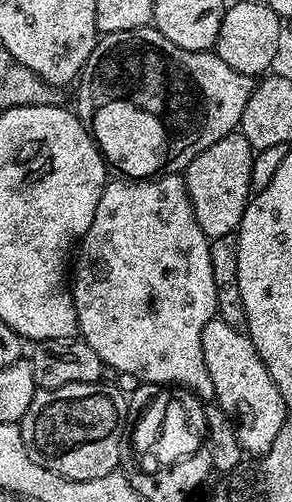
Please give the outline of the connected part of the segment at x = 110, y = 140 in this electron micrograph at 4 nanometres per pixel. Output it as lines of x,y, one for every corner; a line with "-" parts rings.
147,27
133,29
132,31
116,31
115,33
101,34
92,55
88,55
86,66
82,68
82,72
76,81
76,86
78,85
76,112
83,127
89,131
90,138
97,143
107,166
113,172
115,169
118,172
115,174
119,178
141,181
153,179
159,175
181,174
185,170
186,164
192,159
196,159
196,155
200,151
212,147
212,143
216,143
216,139
224,139
224,135
235,132
242,124
244,107
248,107
248,99
252,95
255,84
255,78
244,75
240,71
232,71
232,67
228,67
228,63
224,63
224,59
220,59
217,52
193,53
192,51
184,51
180,47
176,47
176,43
172,43
172,39
164,39
164,35
160,35
160,31
156,28

